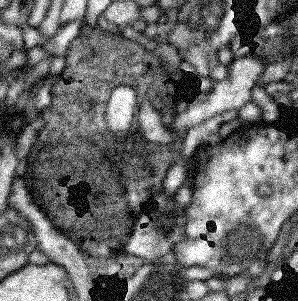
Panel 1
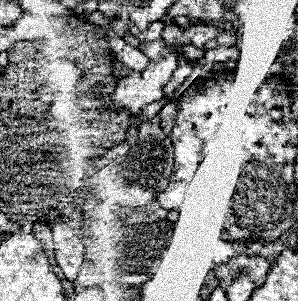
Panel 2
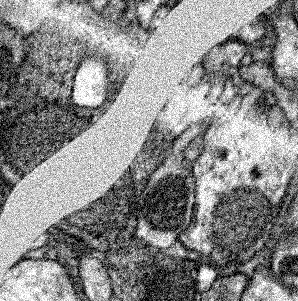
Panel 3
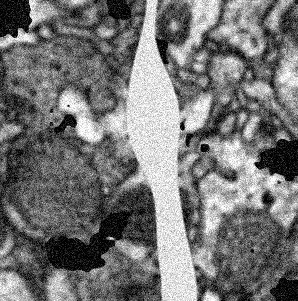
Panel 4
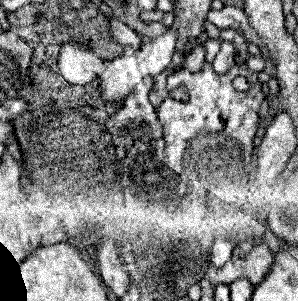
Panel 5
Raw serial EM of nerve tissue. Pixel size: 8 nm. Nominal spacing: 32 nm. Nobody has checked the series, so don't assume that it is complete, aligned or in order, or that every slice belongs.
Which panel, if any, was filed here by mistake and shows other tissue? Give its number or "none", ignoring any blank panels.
none

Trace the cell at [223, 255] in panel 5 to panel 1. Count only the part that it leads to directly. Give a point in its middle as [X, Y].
[199, 290]

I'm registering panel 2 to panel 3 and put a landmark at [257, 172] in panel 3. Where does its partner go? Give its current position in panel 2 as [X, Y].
[260, 144]

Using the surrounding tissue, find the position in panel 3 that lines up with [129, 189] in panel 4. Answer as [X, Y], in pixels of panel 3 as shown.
[157, 180]

